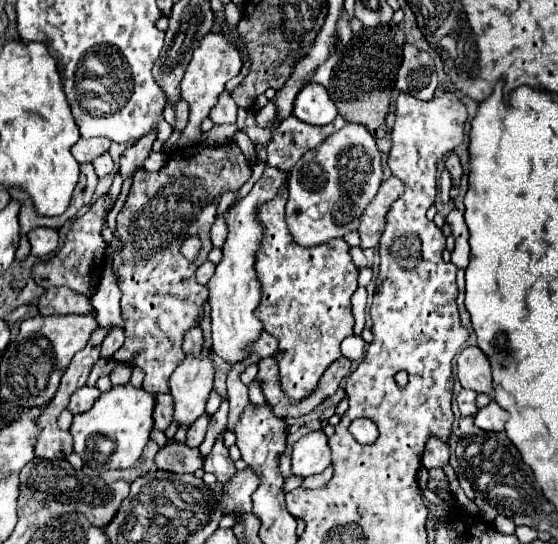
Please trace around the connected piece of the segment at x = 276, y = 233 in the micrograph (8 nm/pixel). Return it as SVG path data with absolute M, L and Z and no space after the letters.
M287 183L281 191L267 203L257 207L257 221L263 225L263 241L255 253L255 271L261 283L261 303L255 315L261 319L263 329L279 339L281 353L275 357L281 369L281 389L293 399L305 399L317 389L323 371L341 357L341 341L353 335L353 313L351 295L357 289L357 267L349 257L349 245L343 239L331 239L317 247L299 247L293 243L291 233L285 223L285 203L287 203Z

